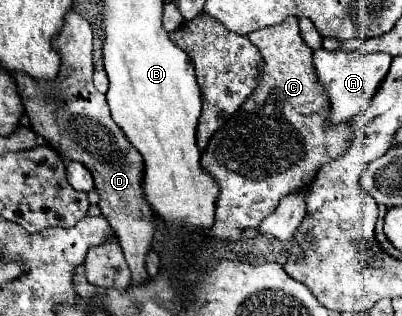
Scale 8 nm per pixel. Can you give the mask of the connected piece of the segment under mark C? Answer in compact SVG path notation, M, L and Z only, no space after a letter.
M290 16L276 26L260 28L256 32L250 32L248 38L260 48L266 62L262 82L256 86L254 94L242 104L240 112L236 112L220 130L214 132L208 148L202 154L204 170L208 170L220 184L220 194L216 200L216 220L206 236L222 240L240 240L240 232L244 228L258 228L260 222L278 208L282 196L296 192L304 184L310 184L318 168L346 152L348 144L352 142L348 122L336 124L336 128L328 124L328 96L324 96L324 88L320 88L320 82L316 80L312 48L308 48L308 44L304 44L300 36L298 18Z

